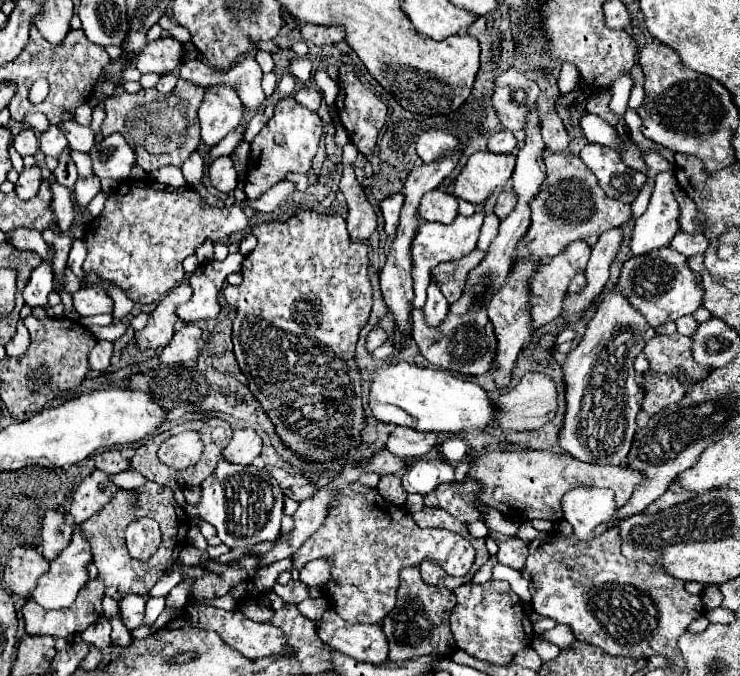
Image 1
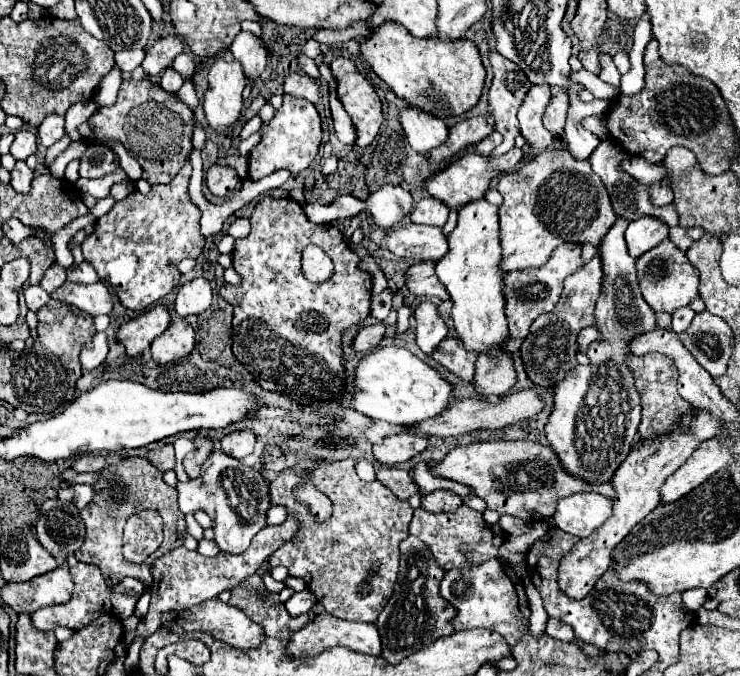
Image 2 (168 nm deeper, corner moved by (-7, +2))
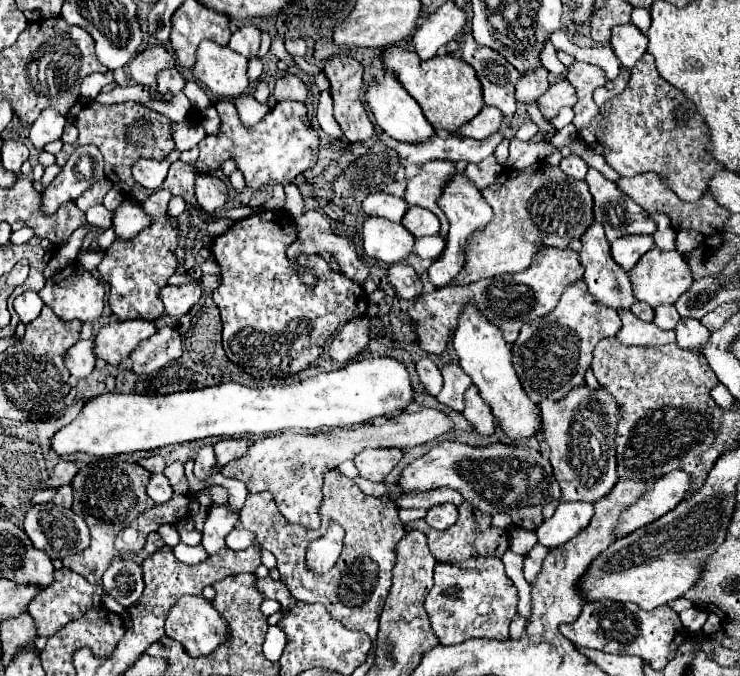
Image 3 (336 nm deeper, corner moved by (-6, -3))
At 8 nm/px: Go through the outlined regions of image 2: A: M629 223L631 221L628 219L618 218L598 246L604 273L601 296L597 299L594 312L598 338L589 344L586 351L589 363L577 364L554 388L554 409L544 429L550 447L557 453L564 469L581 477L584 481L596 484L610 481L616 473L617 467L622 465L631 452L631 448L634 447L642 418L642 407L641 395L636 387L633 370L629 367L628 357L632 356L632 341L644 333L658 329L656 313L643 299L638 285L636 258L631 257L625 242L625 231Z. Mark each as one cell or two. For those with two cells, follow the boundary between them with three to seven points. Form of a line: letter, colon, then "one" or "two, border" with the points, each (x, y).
A: one

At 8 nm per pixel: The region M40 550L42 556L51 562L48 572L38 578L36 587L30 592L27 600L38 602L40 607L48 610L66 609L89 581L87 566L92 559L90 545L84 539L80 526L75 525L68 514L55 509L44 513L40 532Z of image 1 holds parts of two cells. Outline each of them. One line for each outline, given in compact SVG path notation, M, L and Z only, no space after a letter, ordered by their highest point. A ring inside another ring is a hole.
M48 509L44 513L40 532L40 550L42 556L52 562L63 549L68 547L72 540L72 534L77 527L68 514L55 509Z
M77 526L72 534L72 540L62 553L52 560L48 572L38 578L36 587L30 592L27 600L38 602L40 607L48 610L66 609L77 597L83 587L89 581L87 566L93 561L90 545L84 539L83 531Z

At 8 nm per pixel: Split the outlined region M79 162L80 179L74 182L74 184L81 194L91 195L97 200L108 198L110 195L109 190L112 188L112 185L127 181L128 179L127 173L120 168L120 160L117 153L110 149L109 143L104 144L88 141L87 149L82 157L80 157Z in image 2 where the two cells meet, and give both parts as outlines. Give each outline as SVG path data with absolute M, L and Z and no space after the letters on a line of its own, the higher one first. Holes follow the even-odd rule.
M90 142L80 157L80 178L97 179L113 174L120 169L120 160L115 151L110 149L109 143Z
M120 168L115 170L113 174L106 175L102 178L80 178L77 182L74 182L74 184L81 194L91 195L95 197L95 199L100 200L109 197L109 190L112 188L112 185L127 181L127 179L127 173Z

